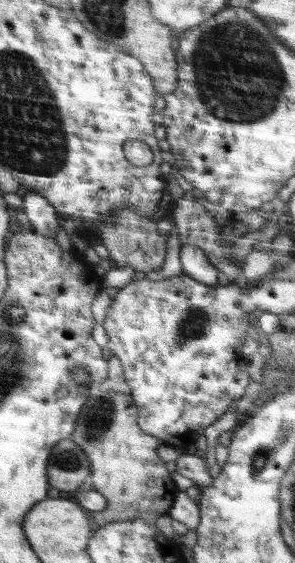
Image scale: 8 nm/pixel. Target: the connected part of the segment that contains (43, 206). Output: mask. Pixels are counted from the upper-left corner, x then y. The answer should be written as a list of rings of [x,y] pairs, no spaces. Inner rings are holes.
[[[43,193],[27,194],[23,202],[23,212],[29,219],[32,230],[46,237],[55,237],[62,222],[55,207],[47,201],[47,196]]]

